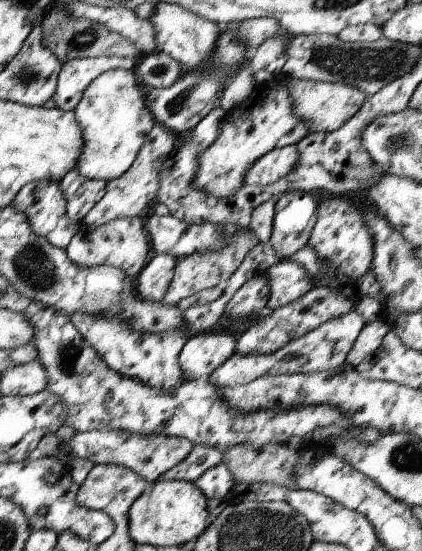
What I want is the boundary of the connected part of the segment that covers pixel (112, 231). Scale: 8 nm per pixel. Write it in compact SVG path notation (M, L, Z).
M143 217L115 218L100 226L84 225L72 237L65 248L68 258L81 267L97 267L108 265L123 270L129 277L136 278L148 260L151 249Z

